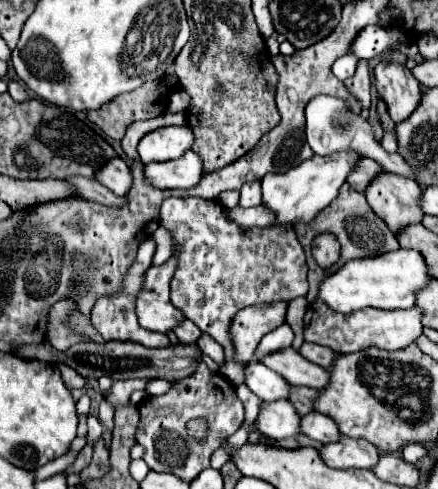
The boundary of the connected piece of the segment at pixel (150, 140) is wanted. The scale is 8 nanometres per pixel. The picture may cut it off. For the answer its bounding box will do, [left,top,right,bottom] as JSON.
[137,124,193,162]

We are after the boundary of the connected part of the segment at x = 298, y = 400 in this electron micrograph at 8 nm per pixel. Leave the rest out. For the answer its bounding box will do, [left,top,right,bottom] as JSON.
[289,386,317,416]

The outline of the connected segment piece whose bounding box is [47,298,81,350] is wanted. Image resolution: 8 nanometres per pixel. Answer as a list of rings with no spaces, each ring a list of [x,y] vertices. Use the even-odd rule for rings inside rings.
[[[63,298],[53,304],[51,314],[49,314],[49,324],[47,324],[47,340],[57,348],[57,350],[68,350],[73,343],[79,343],[79,336],[69,334],[69,328],[65,328],[65,316],[69,308],[73,308],[75,302],[71,298]]]

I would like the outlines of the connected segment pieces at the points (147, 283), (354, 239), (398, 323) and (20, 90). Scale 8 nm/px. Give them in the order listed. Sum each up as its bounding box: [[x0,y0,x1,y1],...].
[[137,256,183,332],[295,184,399,302],[305,302,421,354],[9,80,29,102]]

